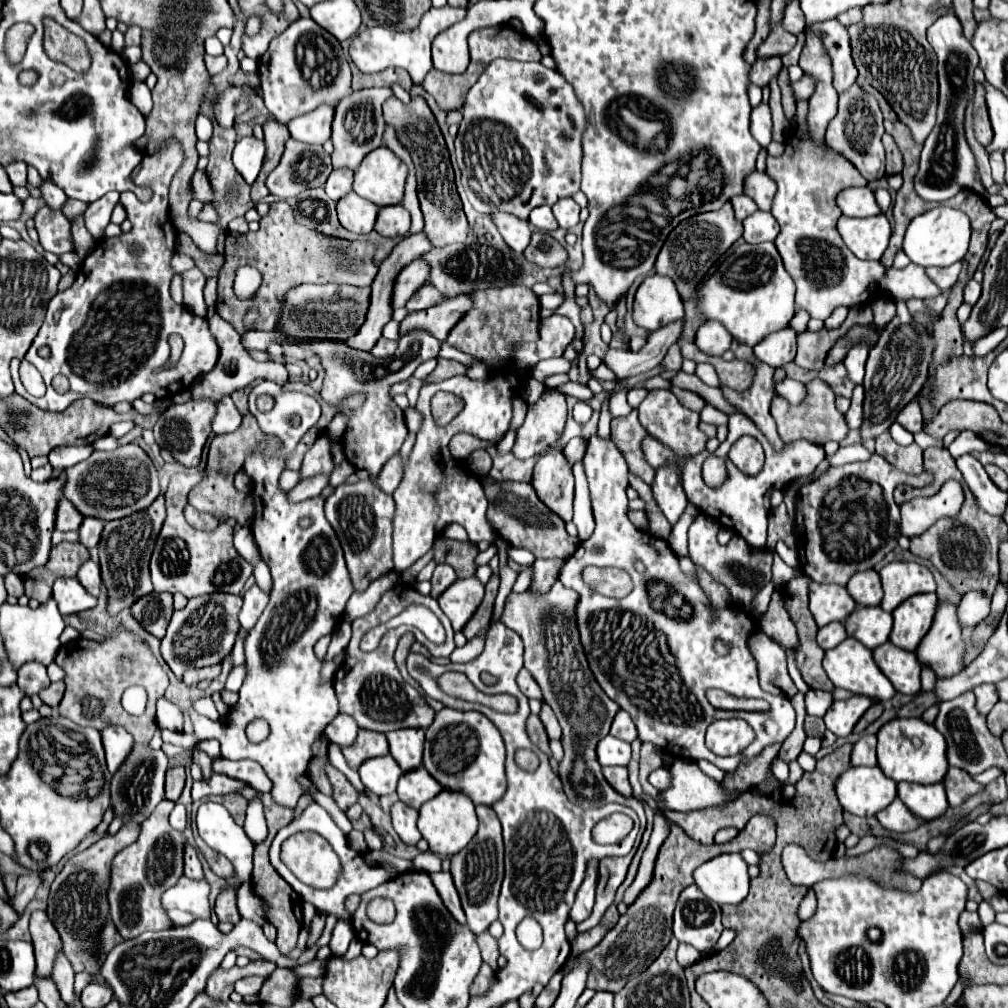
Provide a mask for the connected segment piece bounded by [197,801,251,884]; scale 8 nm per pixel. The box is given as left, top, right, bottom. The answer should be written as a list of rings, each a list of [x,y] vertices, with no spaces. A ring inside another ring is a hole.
[[[215,802],[201,804],[197,812],[199,836],[219,854],[227,856],[235,866],[235,876],[241,884],[249,882],[251,874],[251,840],[237,826],[227,809]]]

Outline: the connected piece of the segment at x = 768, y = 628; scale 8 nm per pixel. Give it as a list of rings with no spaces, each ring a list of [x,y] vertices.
[[[775,590],[769,602],[769,610],[761,616],[759,620],[761,630],[773,638],[777,644],[781,644],[783,648],[793,648],[797,646],[797,632],[795,626],[791,622],[791,618],[787,616],[787,610],[783,606],[783,598],[781,594]]]

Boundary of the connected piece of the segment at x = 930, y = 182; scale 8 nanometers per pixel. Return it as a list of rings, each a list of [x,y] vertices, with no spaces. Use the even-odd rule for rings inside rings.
[[[953,12],[939,16],[933,26],[927,30],[927,40],[937,54],[937,70],[939,70],[939,110],[937,110],[937,124],[925,146],[921,150],[921,166],[915,176],[915,190],[923,200],[943,202],[955,196],[963,188],[977,190],[985,194],[985,188],[975,180],[977,166],[975,158],[965,142],[963,134],[963,114],[969,100],[973,100],[973,70],[977,68],[977,52],[973,50],[971,42],[963,36],[963,28],[959,18]]]

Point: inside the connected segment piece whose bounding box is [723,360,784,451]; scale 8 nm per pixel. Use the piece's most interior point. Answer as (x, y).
(754, 402)

